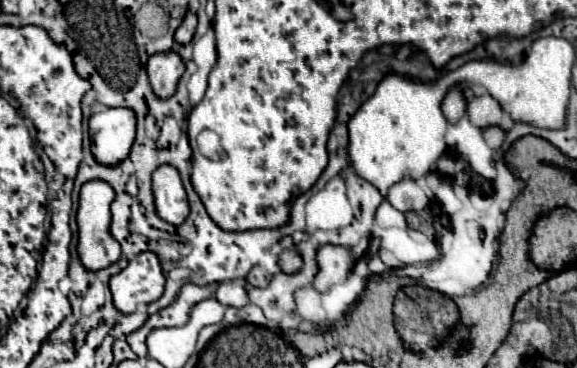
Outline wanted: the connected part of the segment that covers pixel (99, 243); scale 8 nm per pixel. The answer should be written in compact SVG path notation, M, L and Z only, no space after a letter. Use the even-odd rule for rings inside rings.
M102 179L86 181L82 185L82 191L80 191L80 207L78 207L78 215L76 215L76 221L78 221L78 227L80 227L78 253L80 253L84 267L90 269L90 271L98 271L100 267L108 267L110 263L118 261L120 255L122 255L120 243L110 233L110 223L112 223L110 205L112 205L114 197L116 197L116 193L114 193L112 185L102 181Z

